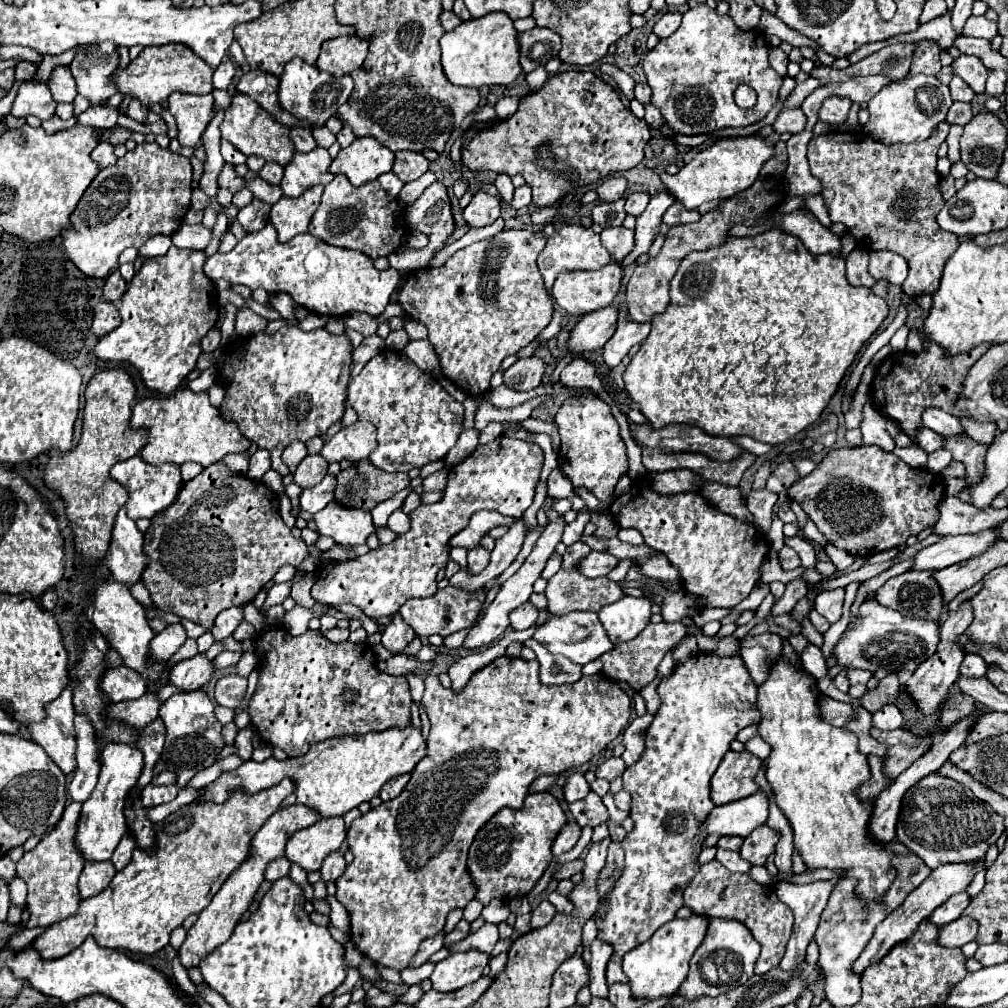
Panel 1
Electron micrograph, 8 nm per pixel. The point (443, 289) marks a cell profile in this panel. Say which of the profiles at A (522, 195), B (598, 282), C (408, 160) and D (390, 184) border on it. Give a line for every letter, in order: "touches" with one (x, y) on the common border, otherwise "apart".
A: apart
B: touches (552, 299)
C: apart
D: apart

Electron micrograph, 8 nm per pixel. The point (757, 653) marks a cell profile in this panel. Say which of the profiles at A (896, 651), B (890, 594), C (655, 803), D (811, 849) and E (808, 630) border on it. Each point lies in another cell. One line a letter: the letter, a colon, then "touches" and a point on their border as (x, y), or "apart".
A: apart
B: apart
C: touches (747, 669)
D: touches (769, 670)
E: apart

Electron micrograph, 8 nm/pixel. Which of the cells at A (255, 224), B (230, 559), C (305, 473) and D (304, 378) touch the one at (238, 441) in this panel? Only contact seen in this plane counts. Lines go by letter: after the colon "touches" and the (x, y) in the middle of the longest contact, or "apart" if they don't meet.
A: apart
B: touches (212, 464)
C: apart
D: touches (235, 423)

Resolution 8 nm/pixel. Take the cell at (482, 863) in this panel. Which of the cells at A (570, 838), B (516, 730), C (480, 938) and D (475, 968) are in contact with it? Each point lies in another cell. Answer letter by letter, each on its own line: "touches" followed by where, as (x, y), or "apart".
A: touches (553, 841)
B: touches (476, 835)
C: apart
D: apart

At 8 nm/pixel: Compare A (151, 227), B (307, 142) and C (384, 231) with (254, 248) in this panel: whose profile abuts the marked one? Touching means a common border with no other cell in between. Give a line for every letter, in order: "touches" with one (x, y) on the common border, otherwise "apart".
A: apart
B: apart
C: touches (339, 246)

